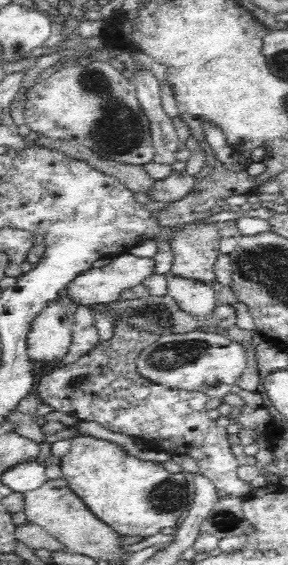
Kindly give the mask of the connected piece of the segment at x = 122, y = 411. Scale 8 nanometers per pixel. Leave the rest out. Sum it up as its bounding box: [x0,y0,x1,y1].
[35,324,251,497]

